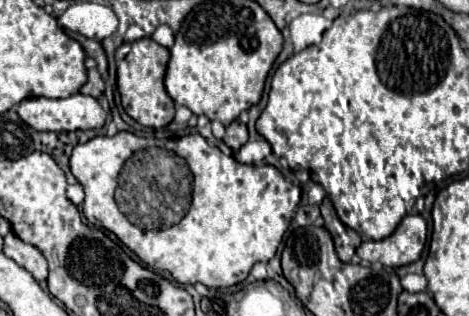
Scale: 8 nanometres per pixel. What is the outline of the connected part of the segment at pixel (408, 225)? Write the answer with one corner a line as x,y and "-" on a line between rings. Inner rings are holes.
420,214
406,216
400,226
384,240
364,240
356,254
368,262
380,262
390,268
416,262
426,244
426,220

